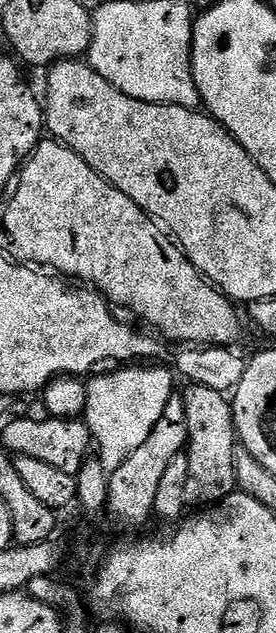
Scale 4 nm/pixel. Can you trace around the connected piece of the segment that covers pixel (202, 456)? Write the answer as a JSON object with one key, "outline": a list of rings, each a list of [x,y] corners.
{"outline":[[[190,385],[187,390],[182,393],[188,429],[184,450],[188,459],[188,487],[184,487],[184,495],[187,506],[213,507],[236,492],[234,457],[238,454],[240,442],[234,428],[234,407],[227,394],[212,391],[212,387]]]}

